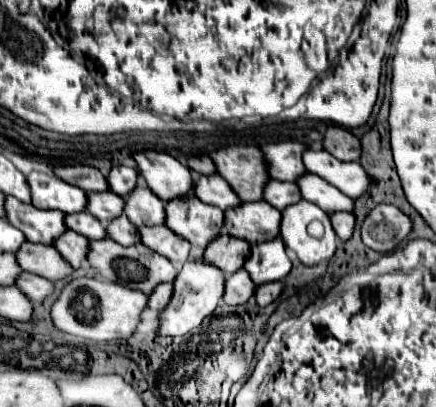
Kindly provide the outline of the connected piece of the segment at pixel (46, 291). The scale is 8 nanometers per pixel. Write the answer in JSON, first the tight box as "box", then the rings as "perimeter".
{"box":[17,273,55,303],"perimeter":[[[21,273],[21,279],[17,279],[17,285],[21,287],[21,291],[25,291],[25,295],[29,295],[29,299],[33,299],[33,303],[43,303],[45,297],[49,297],[55,289],[53,281],[33,273]]]}

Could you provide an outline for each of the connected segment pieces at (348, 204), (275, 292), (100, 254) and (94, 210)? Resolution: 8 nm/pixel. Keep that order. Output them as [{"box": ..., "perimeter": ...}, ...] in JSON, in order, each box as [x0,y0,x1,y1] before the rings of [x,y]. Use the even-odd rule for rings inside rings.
[{"box":[297,175,355,213],"perimeter":[[[305,175],[305,179],[299,179],[297,185],[301,187],[303,199],[319,205],[327,213],[337,213],[337,211],[353,211],[355,201],[347,195],[343,195],[337,187],[329,185],[325,179],[319,175]]]},{"box":[255,281,285,307],"perimeter":[[[273,281],[273,283],[265,283],[265,285],[259,285],[257,291],[255,291],[255,301],[259,307],[265,307],[269,303],[273,303],[281,291],[283,291],[285,283],[283,281]]]},{"box":[89,239,177,295],"perimeter":[[[101,239],[101,241],[91,241],[91,249],[89,249],[89,265],[99,269],[99,277],[107,279],[107,281],[115,281],[121,283],[129,289],[137,289],[143,291],[145,295],[151,295],[151,291],[165,281],[175,281],[177,277],[177,269],[173,267],[173,263],[169,259],[165,259],[163,255],[151,251],[149,247],[145,247],[143,243],[131,245],[131,247],[123,247],[119,243],[115,243],[113,239]]]},{"box":[87,191,125,225],"perimeter":[[[103,191],[103,193],[89,193],[89,207],[87,211],[95,215],[103,225],[109,225],[115,217],[123,215],[125,199],[115,195],[113,191]]]}]

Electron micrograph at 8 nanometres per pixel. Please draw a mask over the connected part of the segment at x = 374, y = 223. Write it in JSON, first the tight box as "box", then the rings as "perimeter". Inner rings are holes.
{"box":[361,205,413,253],"perimeter":[[[381,205],[367,215],[361,227],[361,237],[363,243],[373,251],[389,253],[405,241],[411,227],[413,221],[403,211],[393,205]]]}

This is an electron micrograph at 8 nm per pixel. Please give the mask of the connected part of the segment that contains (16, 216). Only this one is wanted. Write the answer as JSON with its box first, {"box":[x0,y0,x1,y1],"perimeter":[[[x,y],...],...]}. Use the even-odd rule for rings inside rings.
{"box":[7,197,67,245],"perimeter":[[[7,197],[7,221],[25,233],[27,241],[51,245],[61,233],[67,231],[63,211],[45,211],[19,199]]]}

